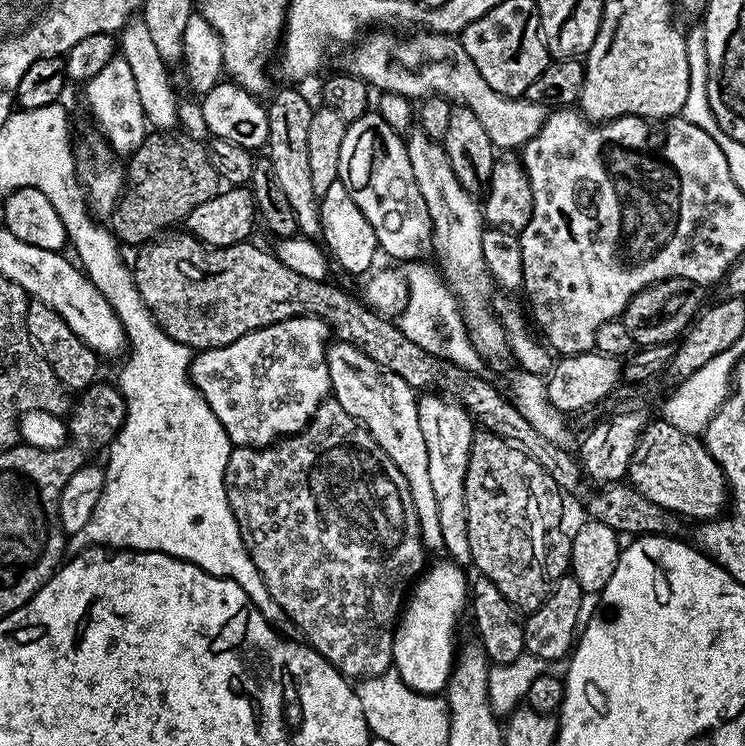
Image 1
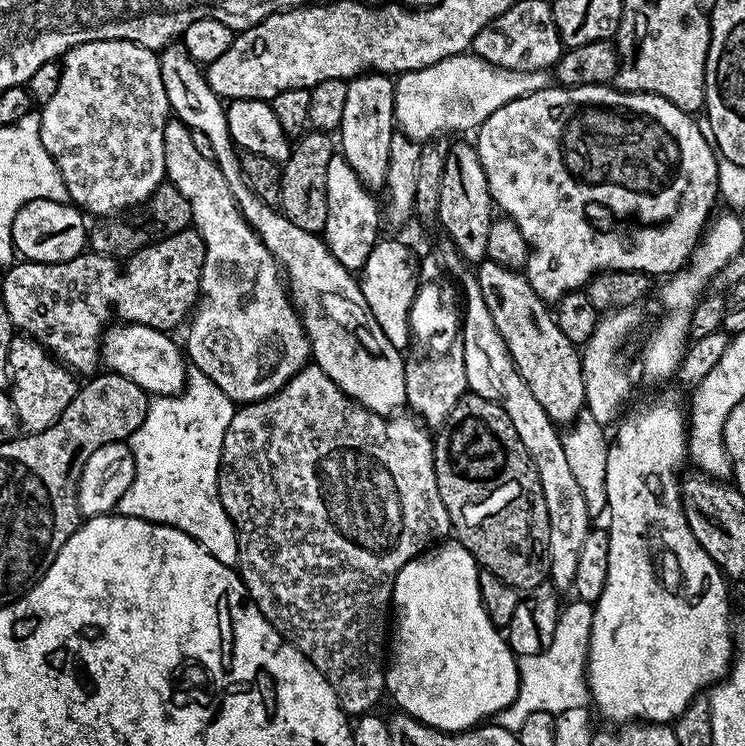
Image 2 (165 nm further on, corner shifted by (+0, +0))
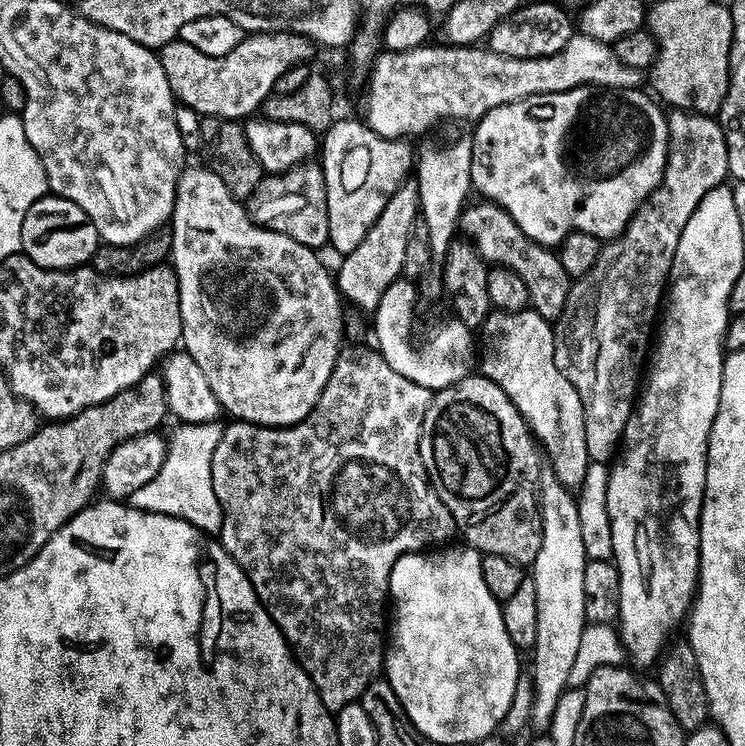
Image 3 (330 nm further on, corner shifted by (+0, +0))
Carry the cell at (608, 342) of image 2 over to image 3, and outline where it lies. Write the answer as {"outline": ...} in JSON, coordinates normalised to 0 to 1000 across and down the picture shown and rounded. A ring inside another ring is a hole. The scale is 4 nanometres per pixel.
{"outline":[[[922,147],[898,149],[895,151],[895,158],[897,185],[899,192],[897,194],[897,216],[891,224],[891,232],[886,240],[886,247],[878,253],[875,261],[868,263],[864,272],[854,280],[843,304],[839,306],[826,322],[815,323],[815,326],[807,331],[803,346],[797,351],[797,357],[792,357],[792,362],[788,367],[785,370],[774,370],[766,377],[757,420],[744,434],[748,462],[750,462],[756,471],[758,466],[758,469],[768,476],[769,488],[768,493],[765,492],[765,508],[776,523],[776,534],[781,534],[781,544],[784,546],[784,570],[787,571],[787,603],[789,605],[791,618],[801,622],[816,622],[817,618],[828,610],[830,602],[834,599],[838,588],[838,578],[843,570],[843,563],[850,555],[851,543],[855,540],[856,521],[862,515],[862,500],[866,497],[867,484],[872,477],[872,457],[878,450],[878,436],[882,433],[883,420],[887,417],[889,403],[893,401],[897,378],[902,369],[902,353],[905,351],[905,340],[910,335],[910,319],[915,319],[915,308],[921,308],[921,298],[926,298],[926,287],[932,287],[937,271],[942,271],[942,265],[949,257],[968,251],[968,248],[979,240],[974,185],[972,184],[972,176],[966,173],[965,160],[954,155],[940,155],[934,150],[925,150]]]}

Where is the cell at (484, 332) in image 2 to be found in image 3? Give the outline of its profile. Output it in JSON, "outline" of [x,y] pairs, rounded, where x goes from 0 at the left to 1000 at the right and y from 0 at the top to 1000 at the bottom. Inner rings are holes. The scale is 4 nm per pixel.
{"outline":[[[740,630],[725,634],[722,650],[725,698],[728,700],[728,737],[711,757],[711,776],[722,796],[722,855],[711,871],[714,879],[714,962],[713,975],[736,979],[744,962],[745,946],[764,921],[765,898],[781,861],[787,828],[785,771],[789,747],[781,732],[781,705],[776,705],[774,666],[754,651]]]}

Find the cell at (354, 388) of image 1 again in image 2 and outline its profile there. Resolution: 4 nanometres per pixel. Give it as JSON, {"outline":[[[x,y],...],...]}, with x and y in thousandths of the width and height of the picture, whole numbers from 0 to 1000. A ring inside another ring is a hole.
{"outline":[[[232,56],[213,66],[212,74],[217,94],[217,115],[223,115],[223,131],[230,154],[244,162],[258,176],[270,176],[277,180],[278,189],[283,192],[283,200],[287,201],[286,214],[290,216],[293,228],[298,228],[298,239],[303,239],[303,249],[309,249],[309,260],[317,267],[322,284],[334,303],[344,310],[357,335],[362,335],[362,340],[376,354],[380,369],[384,371],[385,385],[389,387],[389,401],[397,417],[403,420],[408,442],[413,448],[413,457],[419,465],[417,481],[471,536],[479,536],[491,550],[518,559],[536,554],[545,542],[545,507],[542,505],[545,483],[544,479],[537,479],[538,468],[525,462],[523,454],[518,453],[518,448],[513,445],[513,437],[503,430],[502,421],[498,420],[497,410],[493,409],[487,390],[483,387],[483,375],[475,369],[474,361],[459,357],[454,346],[443,340],[434,315],[405,308],[405,303],[395,303],[395,298],[389,298],[389,292],[384,292],[380,284],[364,273],[352,271],[352,265],[346,265],[346,260],[336,255],[325,233],[322,204],[311,192],[302,135],[297,134],[293,126],[287,126],[287,121],[279,114],[275,92],[252,71],[252,63],[246,56]]]}

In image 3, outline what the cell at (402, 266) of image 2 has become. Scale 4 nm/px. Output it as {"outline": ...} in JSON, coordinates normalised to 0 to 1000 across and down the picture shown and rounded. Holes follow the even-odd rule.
{"outline":[[[545,374],[530,375],[513,394],[505,412],[502,428],[502,450],[507,458],[506,471],[526,496],[581,525],[597,521],[599,517],[617,512],[631,504],[642,483],[642,461],[635,441],[626,438],[620,430],[604,426],[593,436],[585,450],[564,469],[549,453],[556,437],[556,413],[561,410],[560,382]]]}

